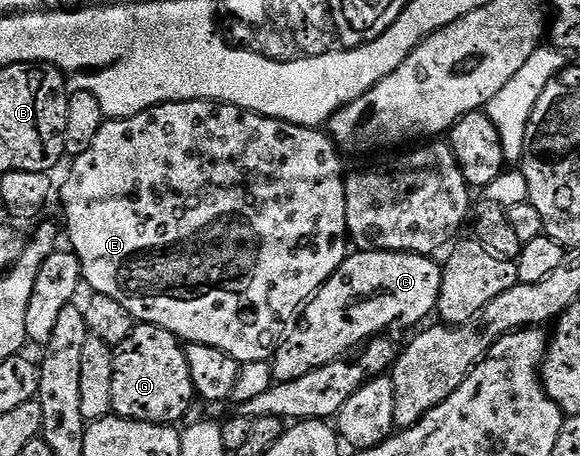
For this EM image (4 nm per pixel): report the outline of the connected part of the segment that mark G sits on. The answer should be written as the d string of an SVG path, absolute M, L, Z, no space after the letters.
M138 324L113 354L115 371L111 375L111 403L118 417L173 425L181 423L195 402L191 367L182 342L171 331L158 325Z

